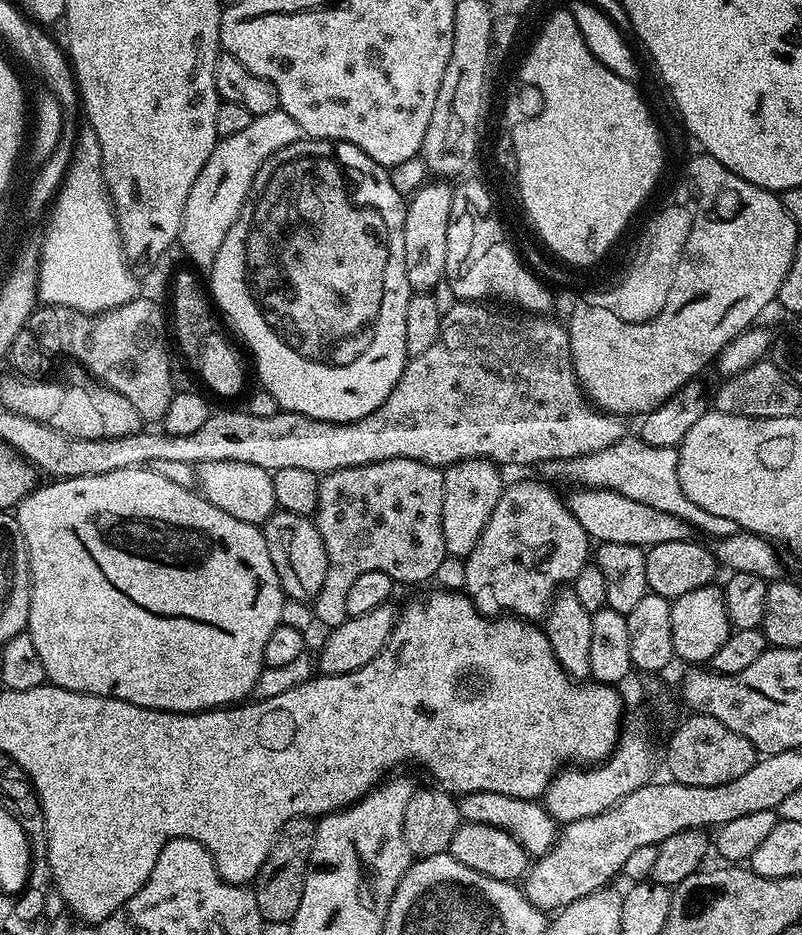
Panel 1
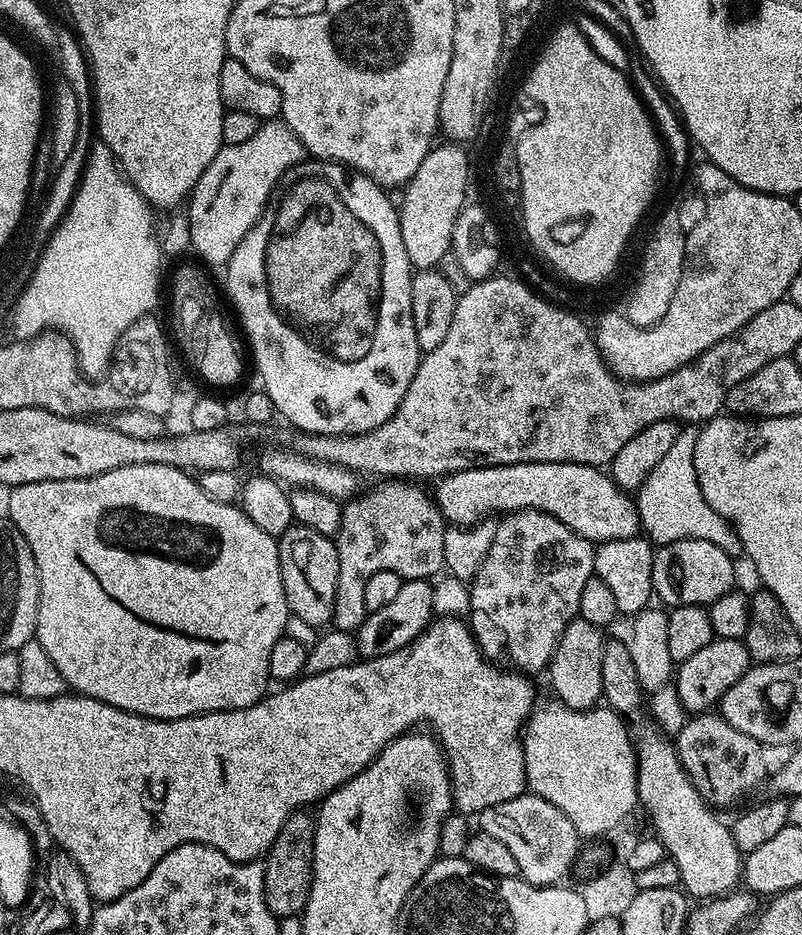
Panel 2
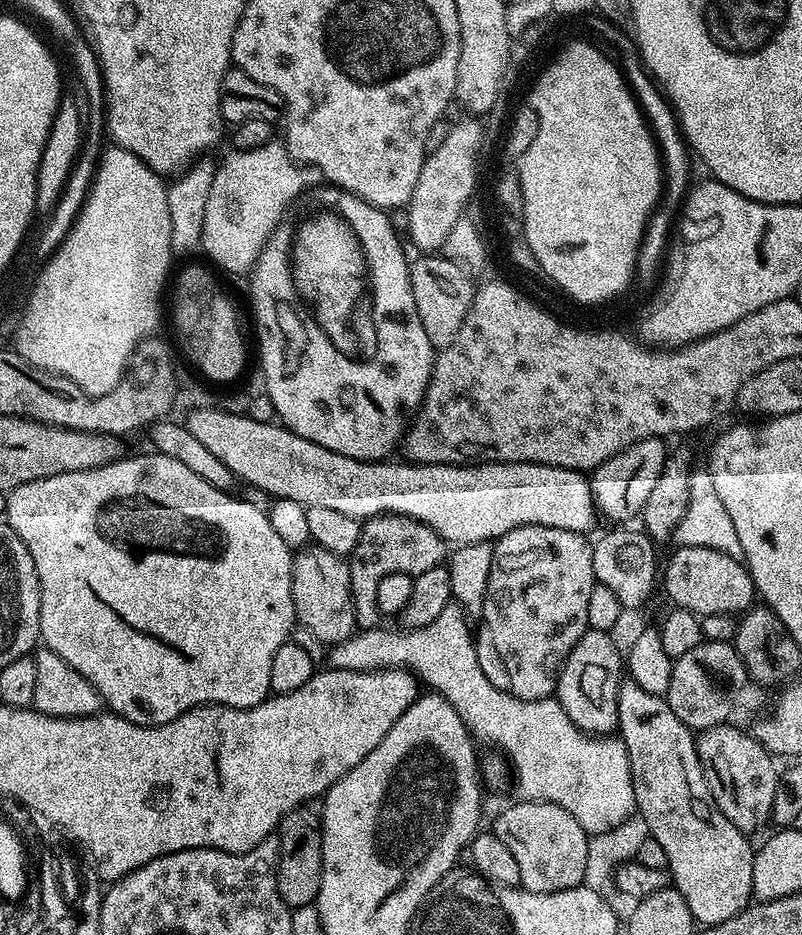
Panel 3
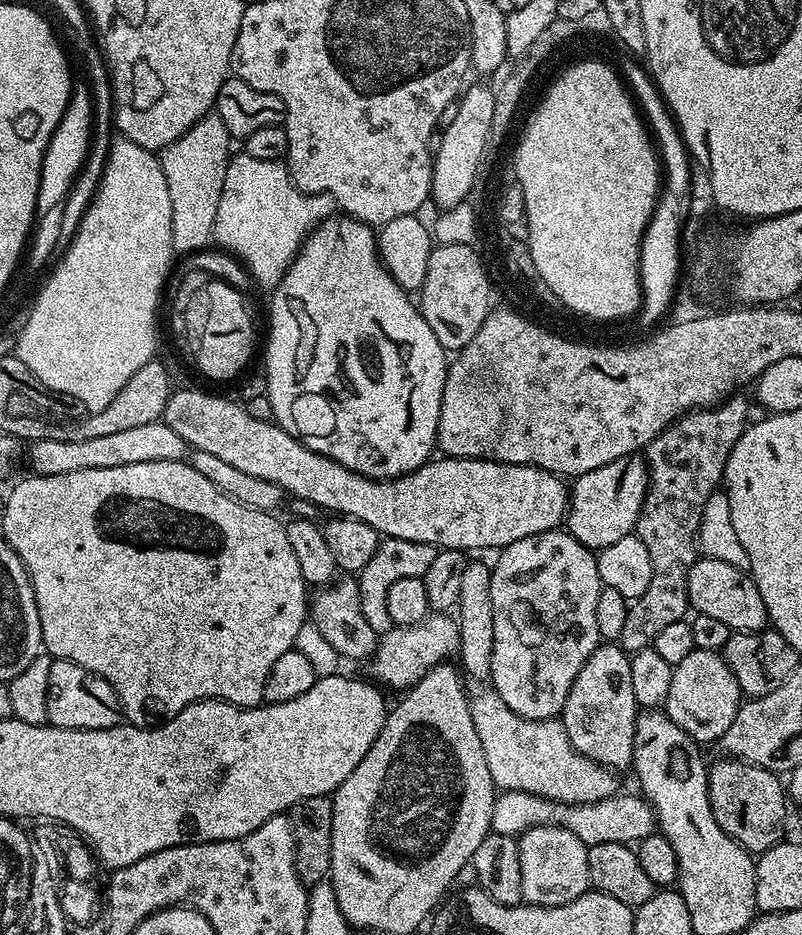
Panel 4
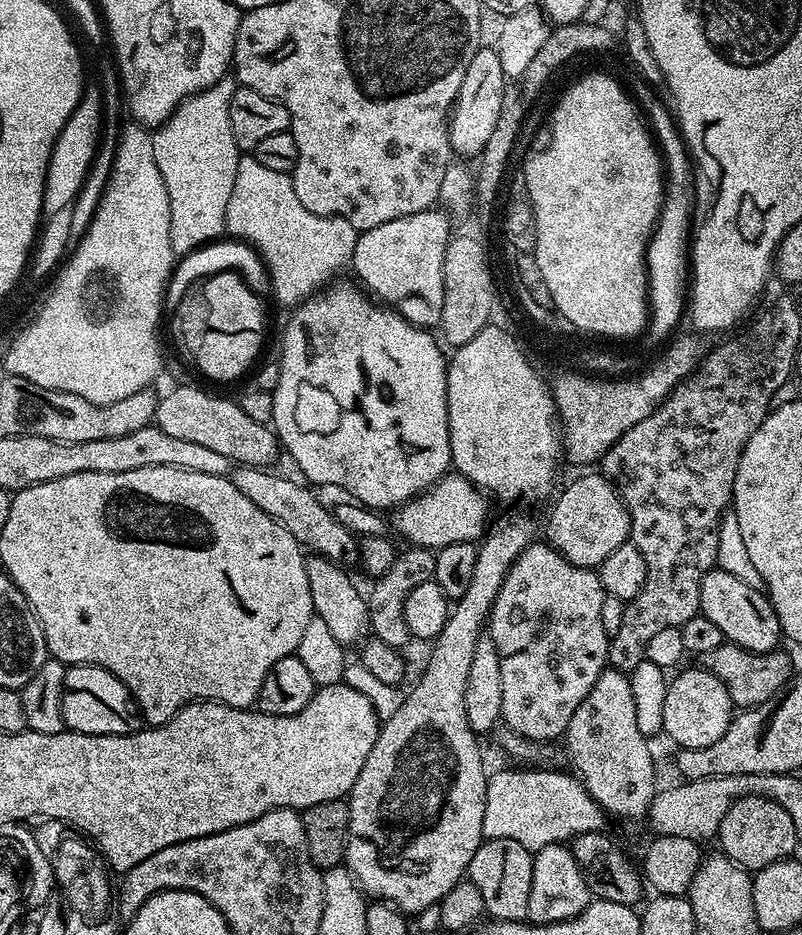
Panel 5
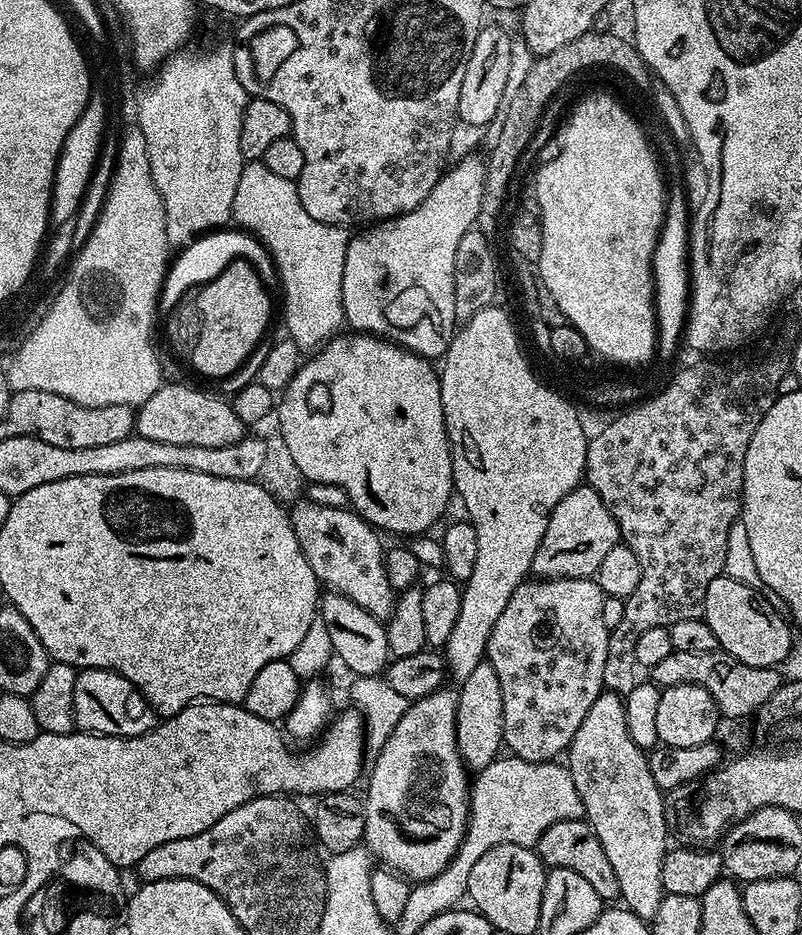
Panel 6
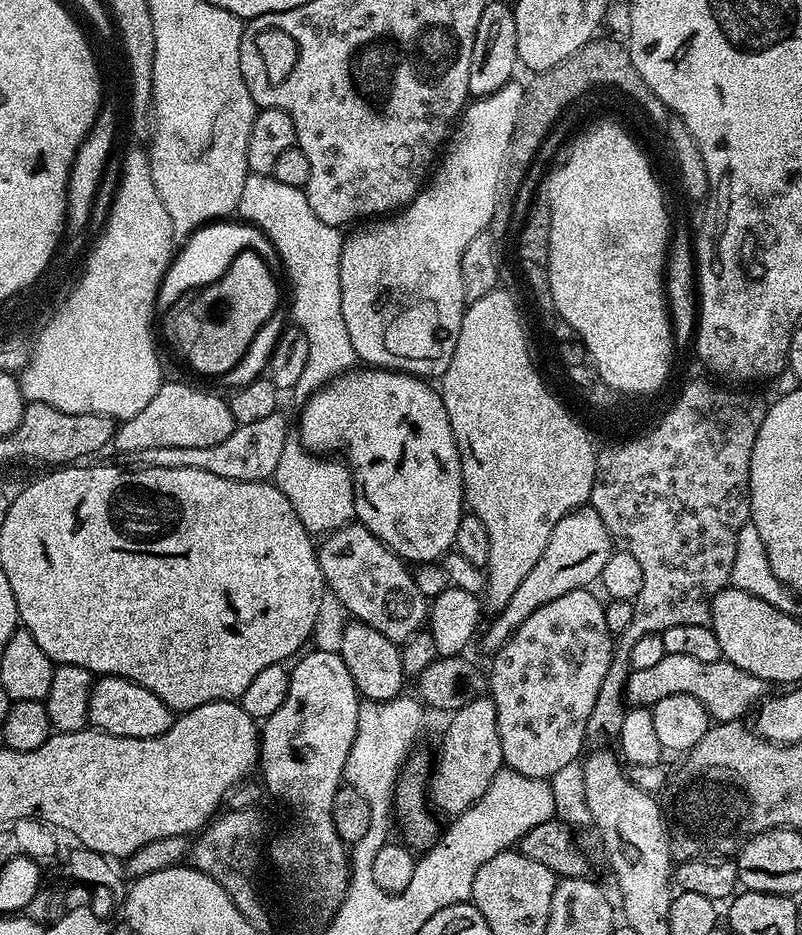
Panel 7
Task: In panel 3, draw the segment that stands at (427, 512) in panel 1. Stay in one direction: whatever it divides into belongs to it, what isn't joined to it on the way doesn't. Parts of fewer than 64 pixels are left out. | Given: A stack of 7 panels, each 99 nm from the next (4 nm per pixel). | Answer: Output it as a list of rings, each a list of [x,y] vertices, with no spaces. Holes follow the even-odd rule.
[[[371,516],[363,521],[358,546],[348,560],[350,594],[354,602],[357,629],[375,628],[381,623],[378,582],[382,582],[386,574],[418,577],[426,570],[441,567],[449,552],[449,545],[433,528],[409,516]]]

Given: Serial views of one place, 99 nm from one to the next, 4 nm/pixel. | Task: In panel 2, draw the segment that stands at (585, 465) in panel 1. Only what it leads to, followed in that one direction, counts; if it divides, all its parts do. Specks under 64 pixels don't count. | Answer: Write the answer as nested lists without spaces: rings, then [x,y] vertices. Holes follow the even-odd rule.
[[[688,426],[681,430],[674,446],[670,446],[662,462],[650,470],[646,482],[638,489],[638,507],[647,524],[647,539],[659,546],[675,540],[702,538],[706,542],[714,542],[714,546],[722,546],[729,556],[739,557],[742,549],[738,534],[728,520],[722,518],[722,514],[718,514],[706,498],[702,498],[702,486],[698,486],[698,474],[694,470],[694,442],[698,442],[695,427]],[[688,500],[692,500],[692,504]]]

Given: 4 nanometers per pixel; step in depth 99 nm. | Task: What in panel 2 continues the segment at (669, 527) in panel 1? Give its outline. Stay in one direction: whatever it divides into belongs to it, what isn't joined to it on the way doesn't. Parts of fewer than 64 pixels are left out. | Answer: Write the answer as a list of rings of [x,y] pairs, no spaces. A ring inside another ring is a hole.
[[[534,462],[471,468],[451,472],[437,484],[440,485],[434,491],[436,505],[452,526],[476,524],[496,514],[492,512],[507,514],[533,508],[558,518],[558,522],[593,542],[640,536],[642,532],[642,513],[637,501],[619,488],[607,471],[590,464]]]

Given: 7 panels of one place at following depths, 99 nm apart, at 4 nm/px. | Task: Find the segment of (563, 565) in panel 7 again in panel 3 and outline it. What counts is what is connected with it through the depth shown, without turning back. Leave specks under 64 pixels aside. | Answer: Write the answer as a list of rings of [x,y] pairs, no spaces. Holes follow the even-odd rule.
[[[661,437],[645,438],[626,446],[614,458],[607,460],[602,466],[592,469],[590,483],[592,496],[596,499],[599,515],[608,520],[632,520],[643,513],[646,502],[658,486],[658,478],[662,474],[664,464],[670,455],[670,448]]]

